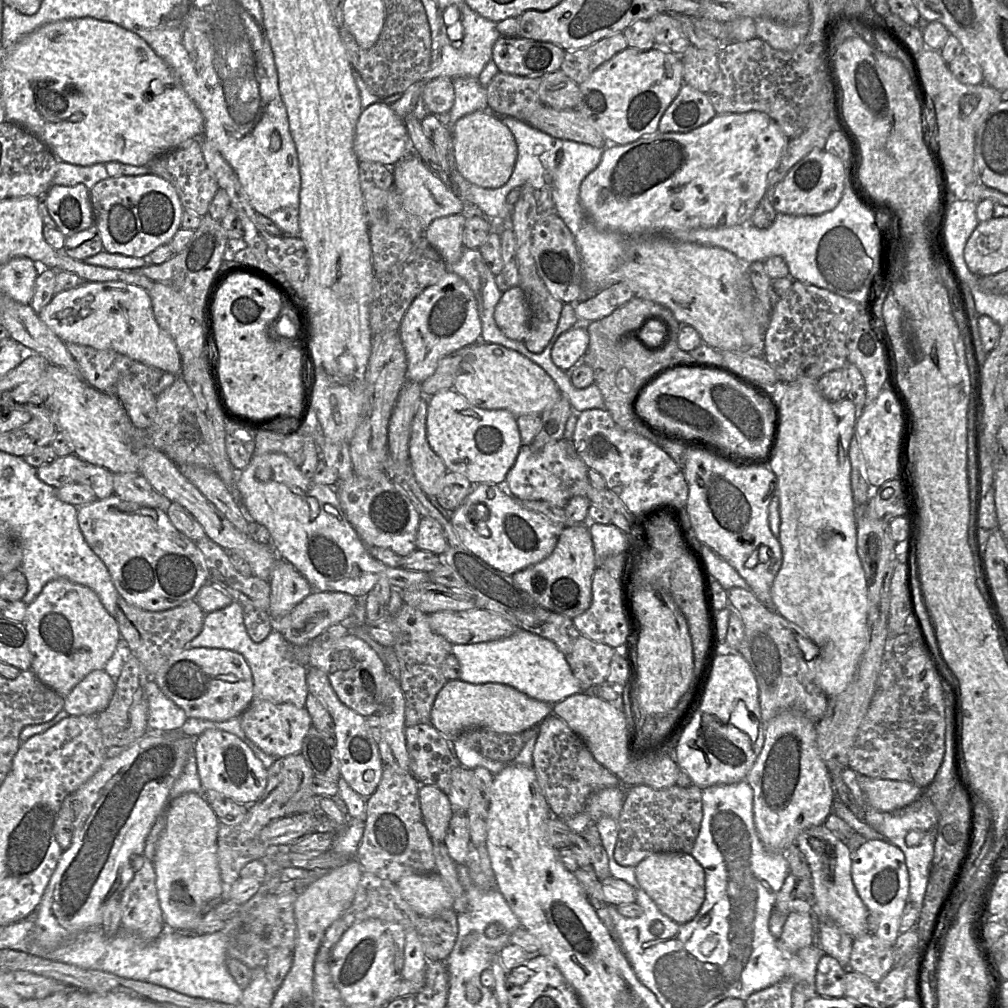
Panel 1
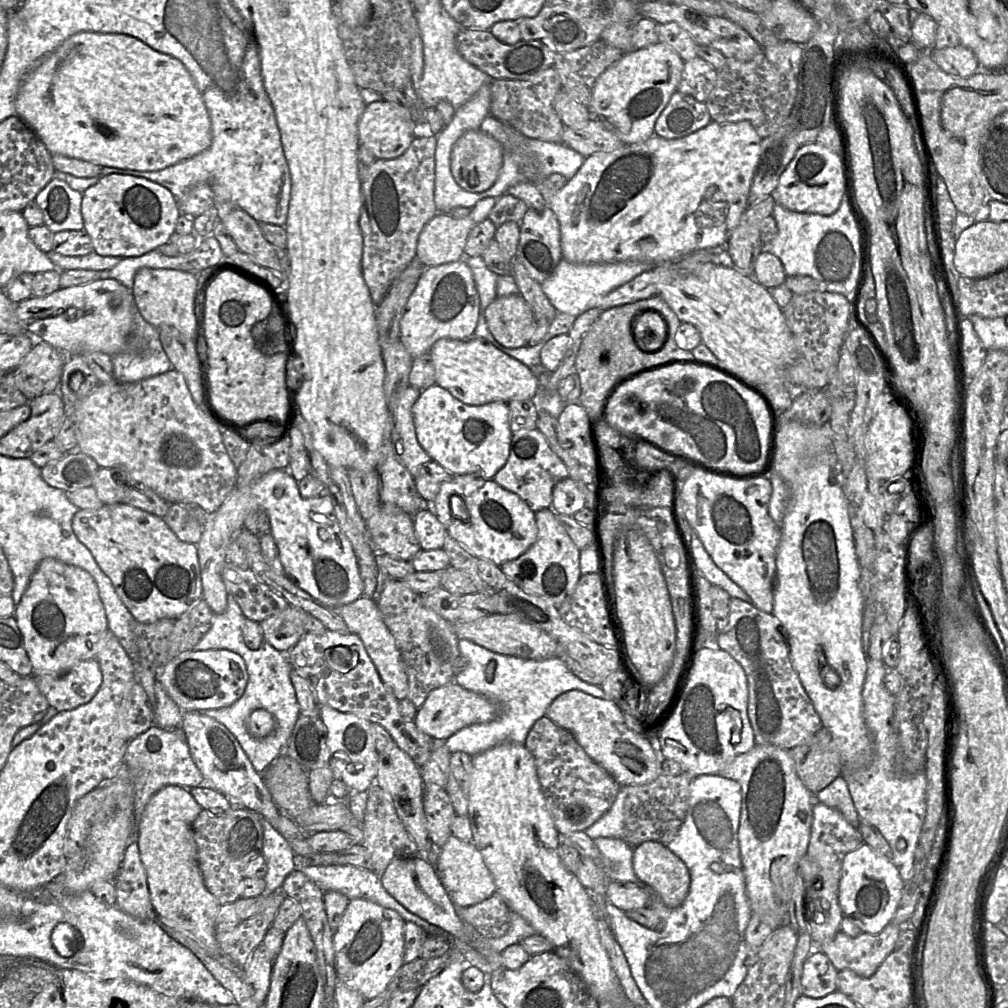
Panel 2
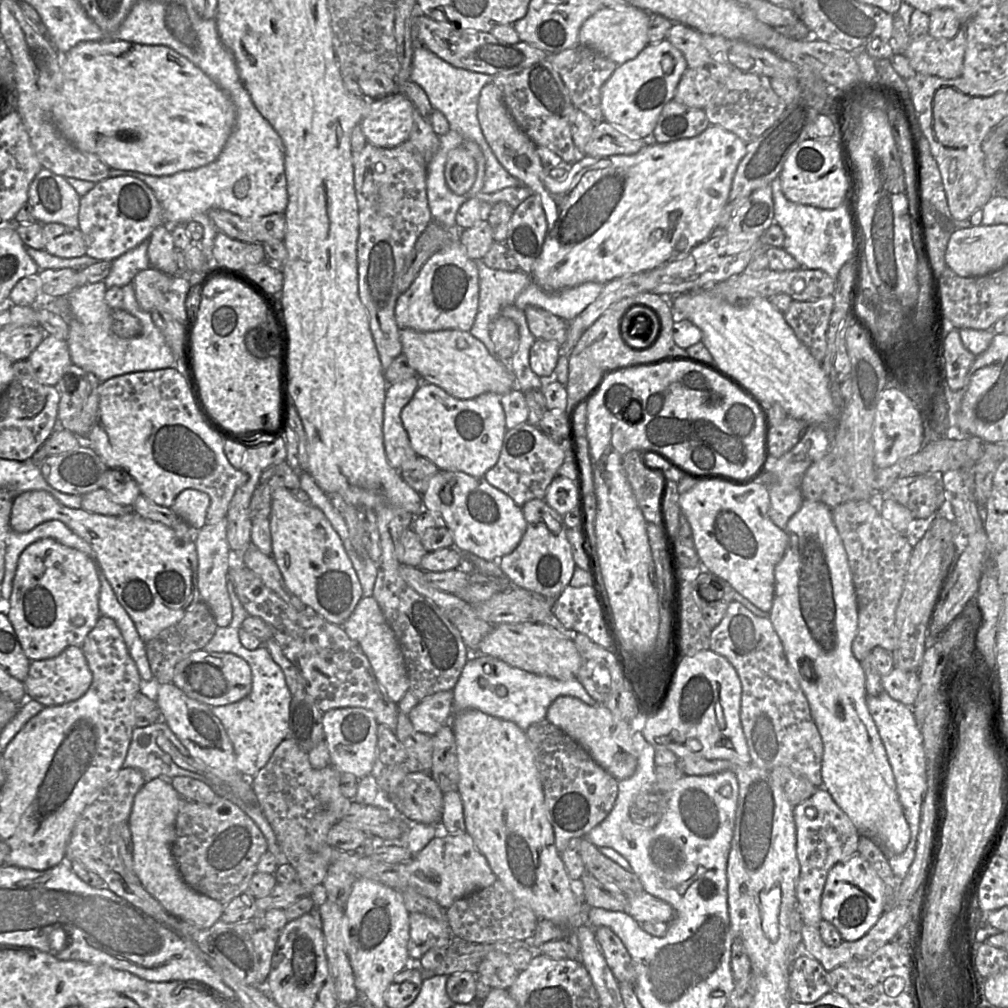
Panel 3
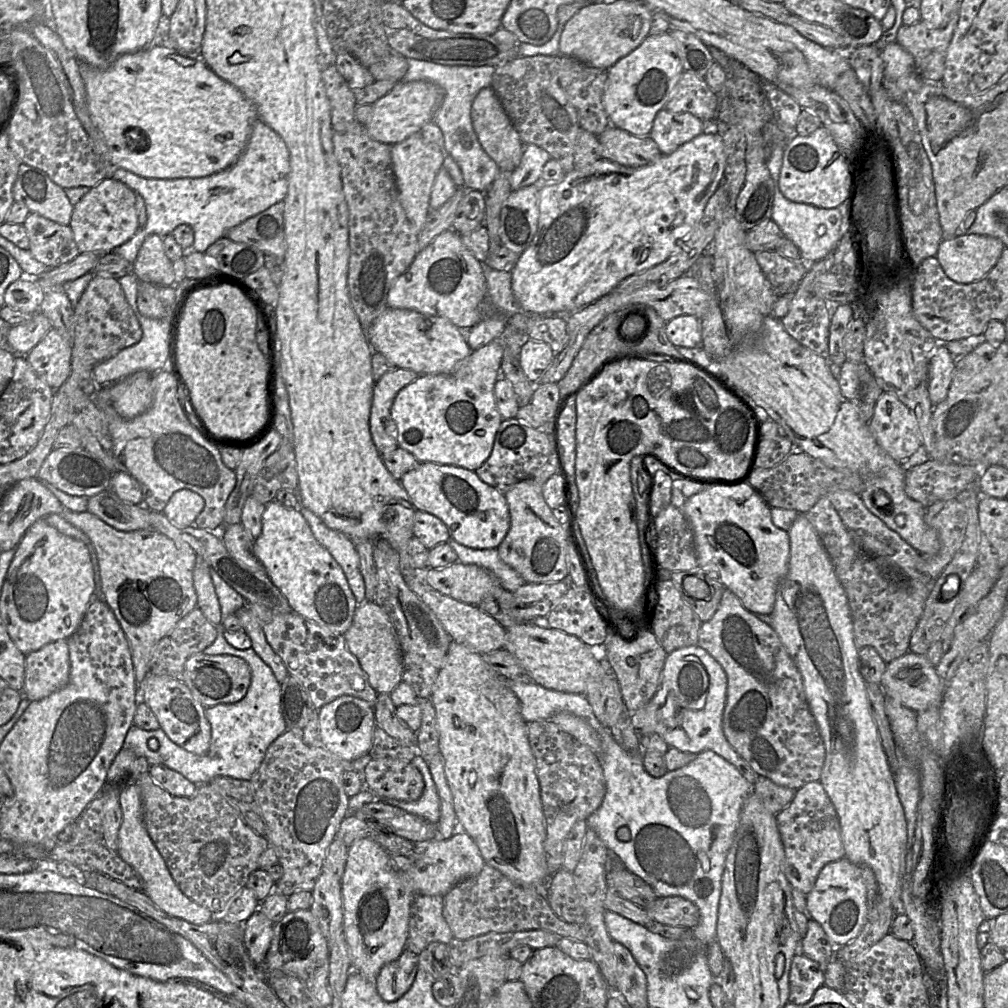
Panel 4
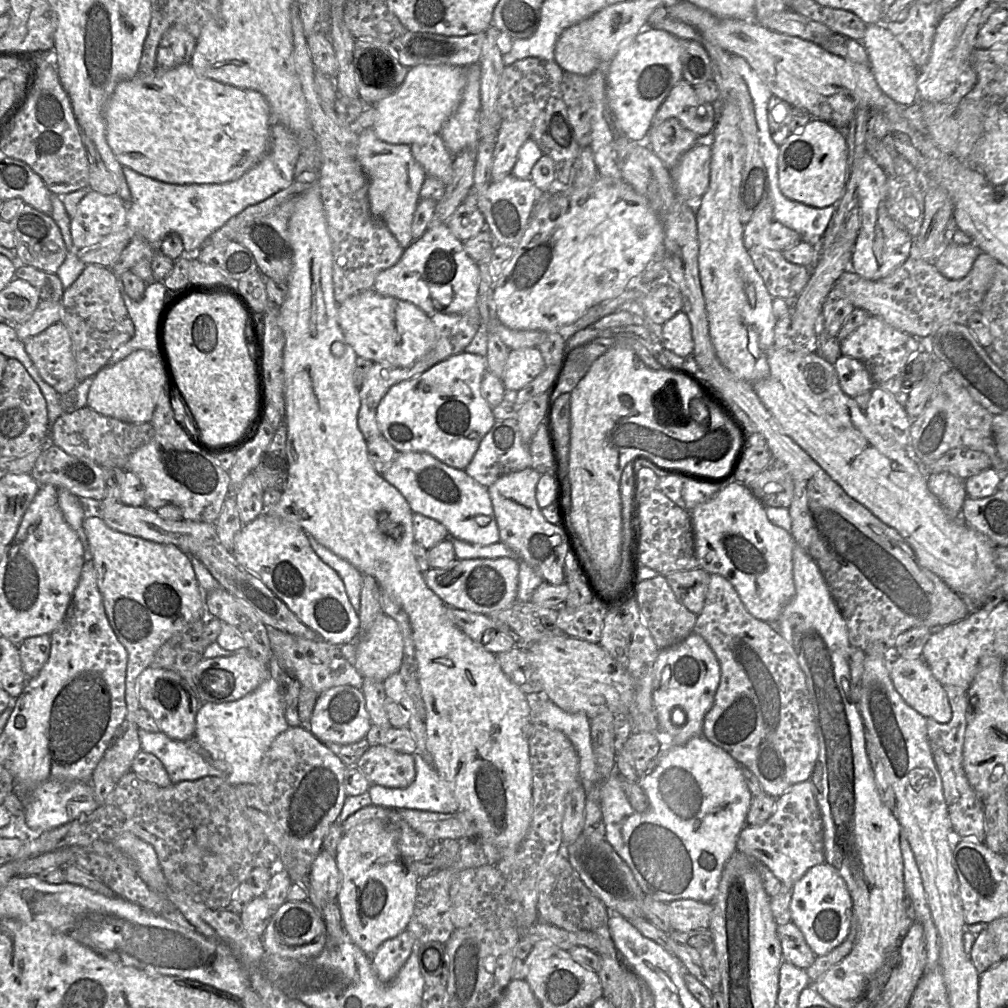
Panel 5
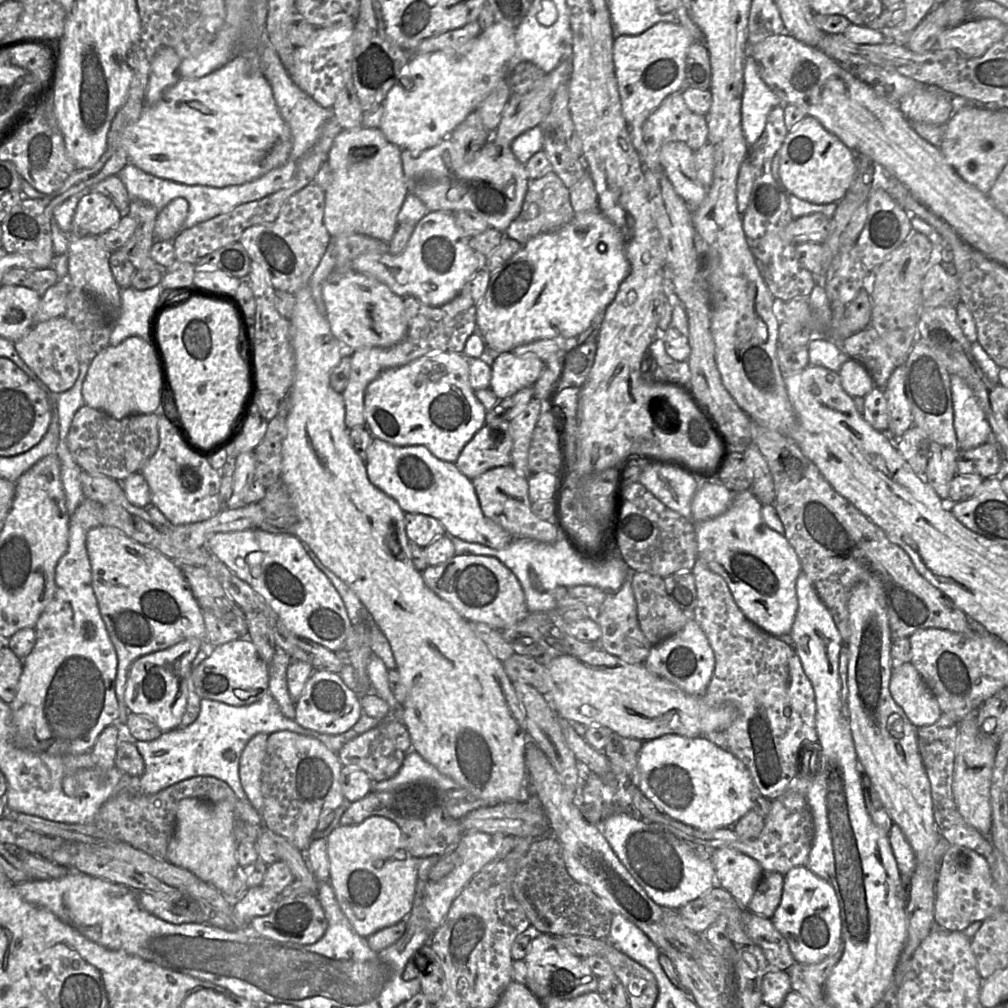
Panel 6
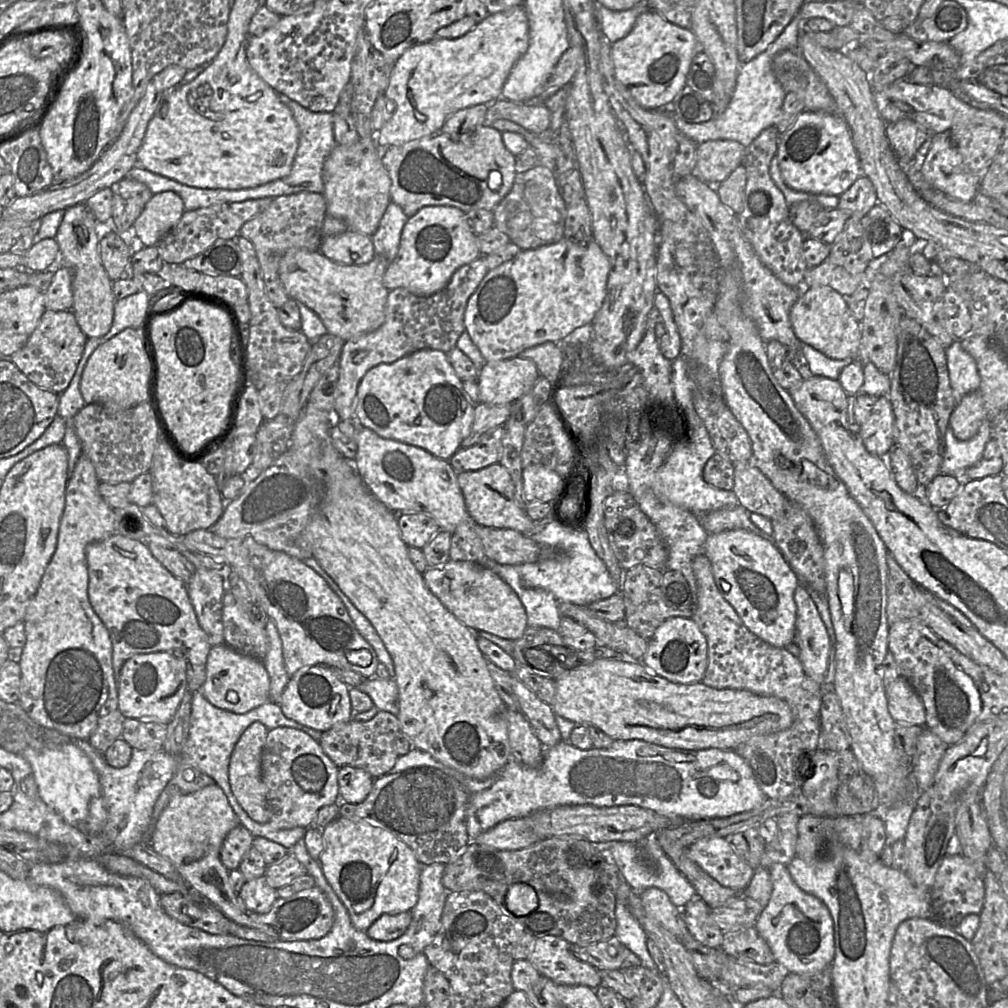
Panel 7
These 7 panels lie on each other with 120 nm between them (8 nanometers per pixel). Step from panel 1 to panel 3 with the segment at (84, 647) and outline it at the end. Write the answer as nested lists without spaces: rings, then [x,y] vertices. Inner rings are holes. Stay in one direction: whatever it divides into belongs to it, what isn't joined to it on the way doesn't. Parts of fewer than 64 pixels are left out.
[[[44,538],[20,555],[7,616],[30,661],[58,656],[69,646],[81,648],[99,617],[100,580],[96,561],[78,549]]]

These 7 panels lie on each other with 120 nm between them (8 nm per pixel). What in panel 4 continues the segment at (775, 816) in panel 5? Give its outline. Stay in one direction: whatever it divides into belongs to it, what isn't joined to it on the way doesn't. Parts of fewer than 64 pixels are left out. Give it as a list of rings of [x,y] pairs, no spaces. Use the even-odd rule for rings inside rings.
[[[816,781],[796,790],[790,804],[776,814],[776,822],[785,852],[785,877],[794,890],[806,896],[821,869],[845,856],[837,812],[820,782]]]

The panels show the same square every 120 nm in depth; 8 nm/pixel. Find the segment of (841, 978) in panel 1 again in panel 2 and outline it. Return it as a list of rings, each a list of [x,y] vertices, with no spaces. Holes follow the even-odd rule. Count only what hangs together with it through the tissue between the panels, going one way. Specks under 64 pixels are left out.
[[[815,948],[804,962],[801,979],[802,995],[823,998],[837,991],[838,972],[827,955]]]

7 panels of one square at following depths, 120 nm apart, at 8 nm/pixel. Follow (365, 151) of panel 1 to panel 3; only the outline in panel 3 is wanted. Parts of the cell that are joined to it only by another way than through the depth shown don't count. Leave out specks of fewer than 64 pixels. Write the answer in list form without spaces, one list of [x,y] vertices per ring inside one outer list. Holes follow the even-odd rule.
[[[402,93],[374,99],[360,123],[367,142],[381,148],[394,148],[408,141],[414,109],[412,101]]]

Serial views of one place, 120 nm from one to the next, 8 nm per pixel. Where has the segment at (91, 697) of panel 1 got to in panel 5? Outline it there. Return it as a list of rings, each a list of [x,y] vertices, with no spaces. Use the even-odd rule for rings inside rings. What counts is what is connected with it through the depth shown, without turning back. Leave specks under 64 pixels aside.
[[[49,634],[29,637],[18,646],[21,663],[26,678],[34,678],[47,662],[50,649],[51,638]]]

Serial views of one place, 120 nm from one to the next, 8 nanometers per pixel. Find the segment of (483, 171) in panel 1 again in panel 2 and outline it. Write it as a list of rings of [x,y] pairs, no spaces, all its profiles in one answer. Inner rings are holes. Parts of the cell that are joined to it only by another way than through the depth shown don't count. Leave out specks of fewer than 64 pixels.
[[[470,130],[456,140],[451,151],[451,173],[469,192],[483,192],[497,180],[503,164],[502,144],[491,135]]]

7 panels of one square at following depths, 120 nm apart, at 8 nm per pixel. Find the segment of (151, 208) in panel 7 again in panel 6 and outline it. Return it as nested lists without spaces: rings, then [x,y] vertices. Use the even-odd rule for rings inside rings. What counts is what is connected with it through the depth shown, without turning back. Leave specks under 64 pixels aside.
[[[175,198],[157,214],[153,231],[155,241],[172,241],[182,230],[187,216],[188,202],[184,198]]]

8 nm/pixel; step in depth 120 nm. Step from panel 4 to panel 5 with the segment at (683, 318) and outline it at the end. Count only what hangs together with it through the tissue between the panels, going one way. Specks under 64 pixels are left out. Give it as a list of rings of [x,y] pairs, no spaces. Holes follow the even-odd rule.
[[[683,310],[676,313],[662,326],[662,345],[678,356],[692,355],[694,340],[691,323]]]

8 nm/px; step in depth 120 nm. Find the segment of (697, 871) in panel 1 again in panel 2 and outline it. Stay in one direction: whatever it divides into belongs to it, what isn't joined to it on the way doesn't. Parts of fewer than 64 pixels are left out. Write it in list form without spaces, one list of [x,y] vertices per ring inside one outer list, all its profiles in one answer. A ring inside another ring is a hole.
[[[647,841],[633,849],[633,870],[637,878],[649,885],[670,908],[677,908],[685,901],[691,883],[689,870],[685,863],[666,845]]]

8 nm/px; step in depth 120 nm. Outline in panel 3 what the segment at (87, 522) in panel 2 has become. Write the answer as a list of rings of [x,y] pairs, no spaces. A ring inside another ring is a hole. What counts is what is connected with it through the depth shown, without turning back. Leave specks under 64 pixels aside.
[[[42,490],[27,491],[14,498],[10,515],[13,531],[26,533],[49,520],[63,522],[91,546],[94,560],[143,642],[176,624],[201,601],[195,543],[193,539],[180,539],[171,527],[142,518],[132,509],[121,516],[107,516],[69,508]]]

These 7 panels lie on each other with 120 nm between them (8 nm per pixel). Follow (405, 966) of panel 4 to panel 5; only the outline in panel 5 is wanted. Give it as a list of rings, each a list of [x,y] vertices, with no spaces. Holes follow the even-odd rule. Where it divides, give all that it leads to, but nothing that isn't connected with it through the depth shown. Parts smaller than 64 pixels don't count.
[[[405,930],[384,941],[371,956],[373,969],[383,983],[390,982],[409,958],[415,939]]]

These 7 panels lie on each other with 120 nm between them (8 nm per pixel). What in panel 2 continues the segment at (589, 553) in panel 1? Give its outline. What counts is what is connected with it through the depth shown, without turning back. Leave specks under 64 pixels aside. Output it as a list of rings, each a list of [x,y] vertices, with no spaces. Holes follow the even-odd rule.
[[[552,508],[535,512],[537,538],[530,548],[514,560],[500,565],[503,574],[528,594],[539,596],[559,606],[570,596],[581,575],[579,567],[580,550],[575,546]]]

